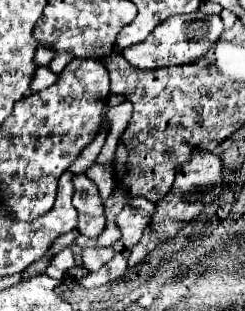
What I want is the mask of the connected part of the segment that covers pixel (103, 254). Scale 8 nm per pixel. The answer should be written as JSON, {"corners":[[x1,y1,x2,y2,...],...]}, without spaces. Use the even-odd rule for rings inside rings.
{"corners":[[111,247,108,248,86,248,81,253,83,259,83,267,87,271,97,271,99,267,103,267,111,257,114,256,114,251]]}

